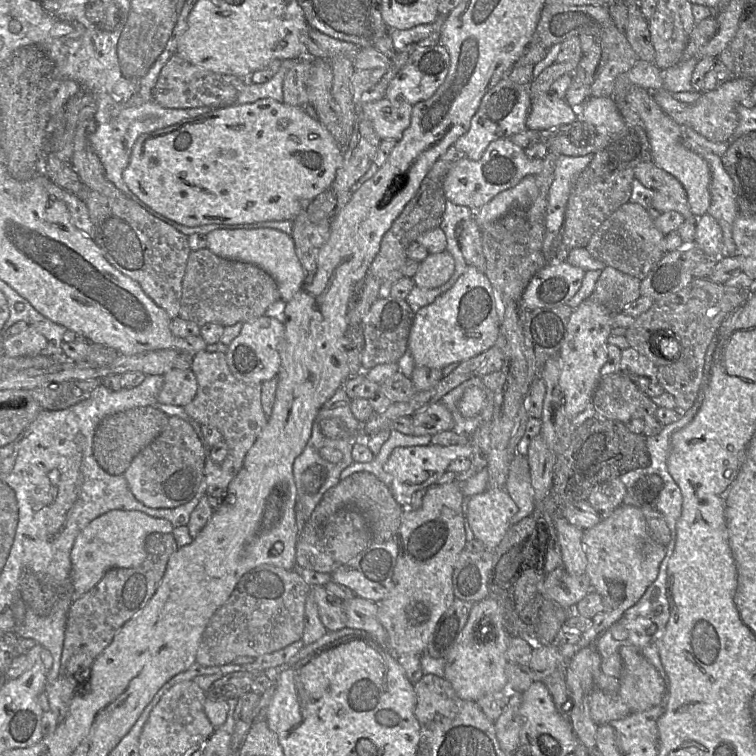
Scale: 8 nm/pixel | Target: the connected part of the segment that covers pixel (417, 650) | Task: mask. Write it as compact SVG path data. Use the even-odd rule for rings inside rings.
M492 420L469 437L472 465L456 480L430 487L417 510L406 510L398 533L399 554L391 588L378 604L378 619L387 632L387 647L396 656L426 654L430 638L441 616L455 599L452 576L456 561L465 549L465 501L461 482L488 465Z

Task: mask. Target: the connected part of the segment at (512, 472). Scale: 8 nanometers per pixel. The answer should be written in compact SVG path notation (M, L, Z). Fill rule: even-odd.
M516 454L511 460L505 490L518 507L517 513L510 521L512 526L529 516L534 509L533 488L525 455Z

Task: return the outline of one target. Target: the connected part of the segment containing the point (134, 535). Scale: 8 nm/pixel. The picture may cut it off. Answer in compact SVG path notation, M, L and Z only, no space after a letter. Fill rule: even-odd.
M111 510L92 520L77 536L71 550L71 571L74 600L92 589L113 568L135 568L146 559L146 537L151 533L171 533L174 527L164 518L155 518L137 510Z

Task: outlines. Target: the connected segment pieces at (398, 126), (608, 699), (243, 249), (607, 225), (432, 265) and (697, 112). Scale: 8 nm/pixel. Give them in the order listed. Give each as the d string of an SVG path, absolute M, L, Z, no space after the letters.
M384 97L363 105L363 113L381 140L399 141L410 125L412 108L406 101Z
M622 646L619 654L622 671L618 692L609 695L594 686L589 695L590 715L598 726L609 724L633 713L647 711L658 705L663 698L665 682L653 665L634 646Z
M271 228L253 230L216 229L206 235L207 248L217 256L254 264L267 272L276 282L281 299L290 301L304 284L304 270L295 253L292 237Z
M628 202L613 212L591 237L586 249L606 266L643 280L665 255L665 235L654 224L654 218L640 204Z
M447 251L429 254L420 264L413 277L419 288L433 289L444 285L455 271L455 261Z
M733 78L714 90L702 91L694 103L680 102L664 88L652 91L651 94L658 106L681 126L692 128L712 142L731 142L738 124L737 107L743 98L750 96L754 82L749 78Z

